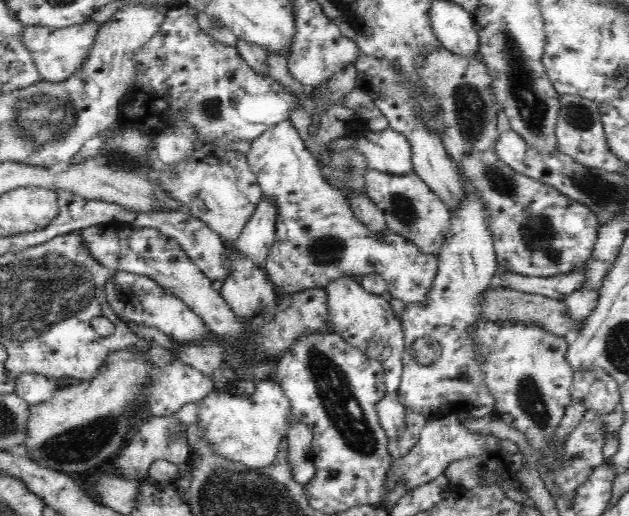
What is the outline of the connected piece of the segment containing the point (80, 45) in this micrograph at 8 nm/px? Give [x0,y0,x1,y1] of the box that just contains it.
[22,19,102,82]

